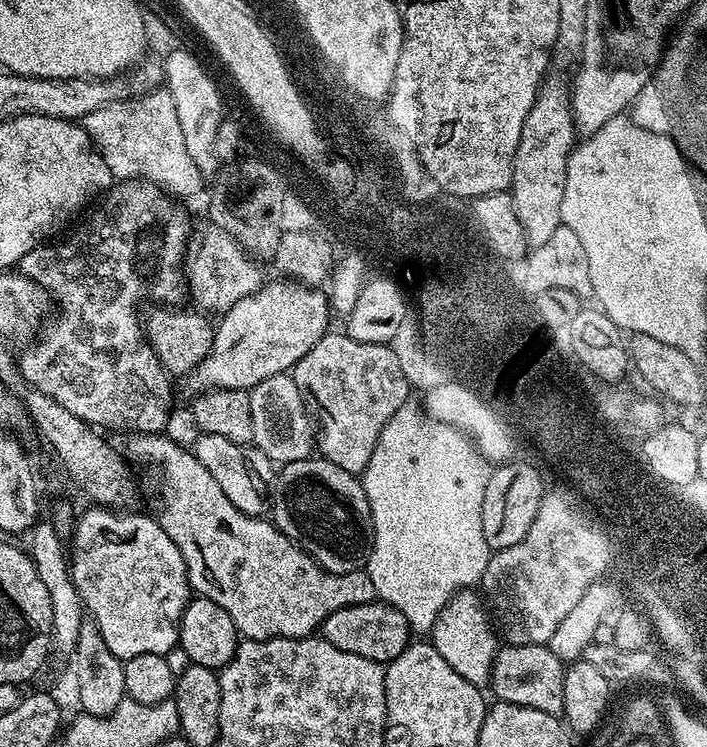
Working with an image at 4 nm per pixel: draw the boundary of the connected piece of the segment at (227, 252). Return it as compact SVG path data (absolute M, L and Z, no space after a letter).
M208 226L200 237L193 239L186 249L186 292L192 295L197 309L204 314L223 314L234 302L263 288L266 283L264 268L253 253L230 238L221 228Z

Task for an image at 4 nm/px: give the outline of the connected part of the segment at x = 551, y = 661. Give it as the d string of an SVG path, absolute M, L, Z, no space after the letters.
M505 643L503 647L495 653L491 669L490 687L495 699L560 716L564 710L565 661L560 660L547 644Z

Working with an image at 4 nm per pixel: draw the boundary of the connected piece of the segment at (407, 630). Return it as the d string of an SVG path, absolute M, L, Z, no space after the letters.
M379 598L334 610L322 625L322 638L330 642L330 646L338 646L338 650L346 650L346 654L358 654L358 658L370 658L385 666L408 648L413 636L412 627L406 622L402 610Z

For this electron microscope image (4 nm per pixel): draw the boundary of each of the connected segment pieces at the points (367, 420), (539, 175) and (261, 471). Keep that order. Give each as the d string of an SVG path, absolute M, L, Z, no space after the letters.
M340 330L326 332L290 375L314 414L319 455L344 472L363 473L386 422L409 403L410 387L394 350L388 344L358 342Z
M545 85L523 123L514 166L511 167L510 193L527 243L533 247L547 242L554 230L563 223L561 206L565 197L566 166L575 144L575 124L567 91Z
M200 434L197 437L194 451L198 462L210 470L214 482L222 486L222 494L226 494L226 498L230 498L238 510L263 517L270 508L270 485L274 480L272 460L252 444L230 442L230 438L221 438L219 434Z

